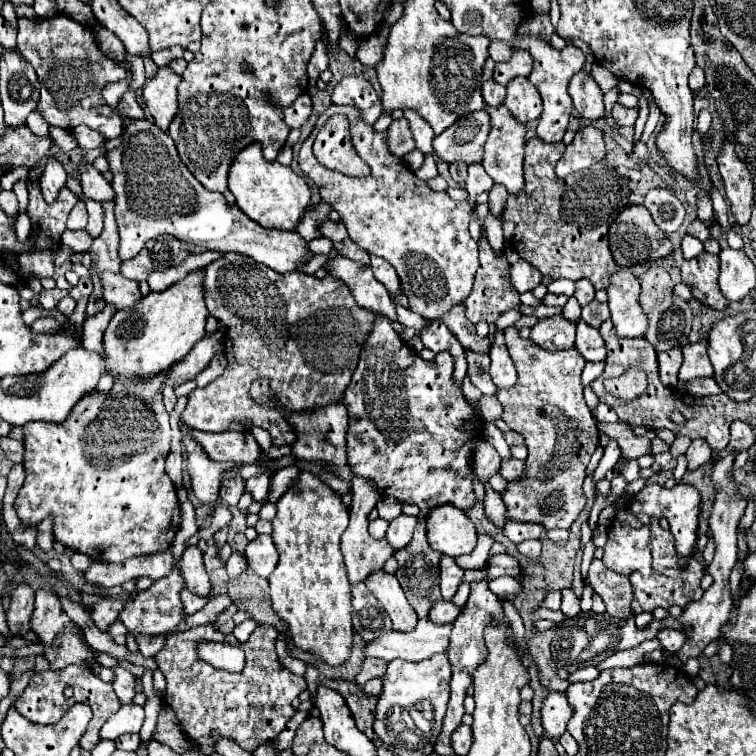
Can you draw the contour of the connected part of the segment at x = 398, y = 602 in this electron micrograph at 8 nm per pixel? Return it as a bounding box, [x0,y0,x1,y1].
[366,569,418,631]

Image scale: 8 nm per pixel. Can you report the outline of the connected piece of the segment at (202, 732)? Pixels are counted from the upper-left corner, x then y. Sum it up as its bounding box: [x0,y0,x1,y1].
[154,625,308,755]

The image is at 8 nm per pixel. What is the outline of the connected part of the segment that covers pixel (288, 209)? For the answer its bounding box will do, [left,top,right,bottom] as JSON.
[228,143,312,231]

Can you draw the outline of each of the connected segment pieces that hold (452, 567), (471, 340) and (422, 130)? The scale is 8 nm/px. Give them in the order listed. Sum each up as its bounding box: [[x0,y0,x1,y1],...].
[[440,557,464,599],[442,305,490,353],[404,109,434,155]]

